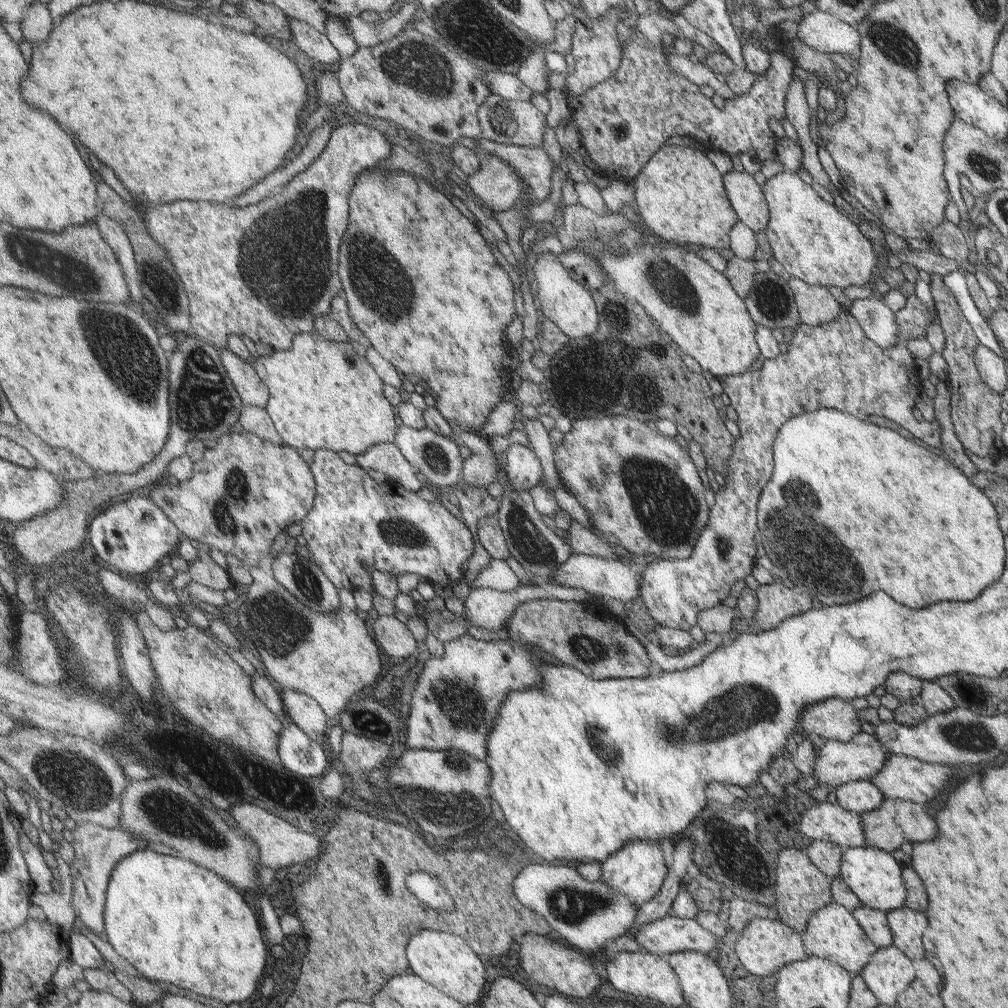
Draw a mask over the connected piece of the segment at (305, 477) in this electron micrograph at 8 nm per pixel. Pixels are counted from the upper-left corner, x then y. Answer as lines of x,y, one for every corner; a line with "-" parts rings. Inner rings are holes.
243,430
240,434
235,432
219,438
215,447
206,449
201,460
194,464
194,475
188,481
180,481
176,487
163,482
149,490
148,495
174,522
183,539
190,538
222,553
233,554
250,569
261,564
263,556
268,556
281,532
291,524
301,525
310,514
315,504
316,486
312,468
295,447
275,444

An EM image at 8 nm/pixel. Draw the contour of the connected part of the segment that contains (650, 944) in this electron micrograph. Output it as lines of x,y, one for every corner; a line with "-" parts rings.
669,914
637,929
634,940
645,952
662,958
683,951
706,955
713,948
713,941
717,942
694,918
685,920

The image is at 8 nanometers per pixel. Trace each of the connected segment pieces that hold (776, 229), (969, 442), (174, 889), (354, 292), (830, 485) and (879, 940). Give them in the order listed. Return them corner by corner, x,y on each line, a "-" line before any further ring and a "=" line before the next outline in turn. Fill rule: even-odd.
781,171
775,176
769,177
763,184
766,201
771,209
772,221
767,223
764,230
767,244
771,249
774,260
790,274
791,277
801,279
810,285
819,285
825,288
847,288
847,286
865,285
868,282
873,268
875,268
875,254
871,250
871,244
865,240
865,236
857,230
843,214
839,214
831,204
821,200
809,184
805,184
801,178
797,178
793,171
=
936,273
929,275
928,285
934,302
933,308
944,334
942,357
948,368
948,378
945,383
950,392
950,421
955,436
967,452
979,458
1005,457
1007,452
1000,439
1004,427
999,419
1001,396
987,388
978,375
974,362
974,349
979,344
977,337
959,308
954,294
944,285
942,278
=
141,849
119,860
119,864
115,867
113,876
110,878
110,887
108,888
108,897
106,898
105,922
108,942
120,956
125,956
125,959
130,964
133,964
137,970
141,970
147,978
161,980
161,982
171,982
171,984
181,986
185,990
191,990
191,992
197,992
197,994
221,1000
223,1004
247,1002
257,992
259,982
263,978
263,972
267,968
269,948
265,944
259,918
253,912
253,908
249,906
249,902
245,900
245,896
241,894
241,891
234,884
219,876
219,873
203,865
198,865
189,859
184,859
181,856
162,855
148,849
=
367,170
358,177
357,185
351,192
351,224
347,230
347,240
343,240
343,248
340,250
339,272
344,284
343,294
347,297
350,315
355,324
372,342
372,347
384,359
387,358
394,368
397,368
397,372
401,370
399,373
403,375
415,374
419,379
423,378
423,385
434,396
435,408
455,432
459,428
464,431
477,430
485,422
489,413
495,410
496,404
500,403
500,396
503,396
503,392
511,389
511,370
507,368
507,364
503,364
503,356
507,356
507,351
513,348
507,340
507,328
511,328
511,320
515,320
516,316
519,317
515,310
516,285
511,283
511,272
507,272
507,268
503,268
503,264
499,264
499,256
495,256
495,252
491,252
491,244
487,244
487,238
491,242
491,237
486,232
483,236
485,228
471,218
473,218
472,215
467,216
467,214
459,212
447,200
447,196
443,196
443,192
439,192
439,188
435,188
435,184
429,184
419,176
411,176
407,172
-
419,324
427,324
425,330
421,330
=
837,410
806,412
791,418
777,432
777,439
773,444
773,459
772,477
765,489
763,500
759,500
758,539
761,553
769,558
775,568
783,570
787,578
791,578
795,590
805,592
811,598
817,598
823,606
849,604
861,600
863,596
869,596
875,590
883,590
889,596
895,596
895,600
899,600
899,604
907,608
923,608
941,600
969,602
975,596
979,596
983,588
987,588
1001,576
1005,536
999,530
997,515
991,501
975,486
971,486
967,476
961,470
953,468
949,462
945,462
940,454
925,450
917,442
911,442
911,439
903,438
903,435
899,436
894,430
875,426
871,421
864,419
857,420
854,416
841,414
=
859,906
850,912
876,949
884,949
893,944
886,913
865,906

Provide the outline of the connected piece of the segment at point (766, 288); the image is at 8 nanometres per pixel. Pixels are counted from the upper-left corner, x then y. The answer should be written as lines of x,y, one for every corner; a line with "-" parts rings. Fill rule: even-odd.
772,270
754,274
751,288
744,299
745,308
755,324
768,329
795,329
800,323
788,282

